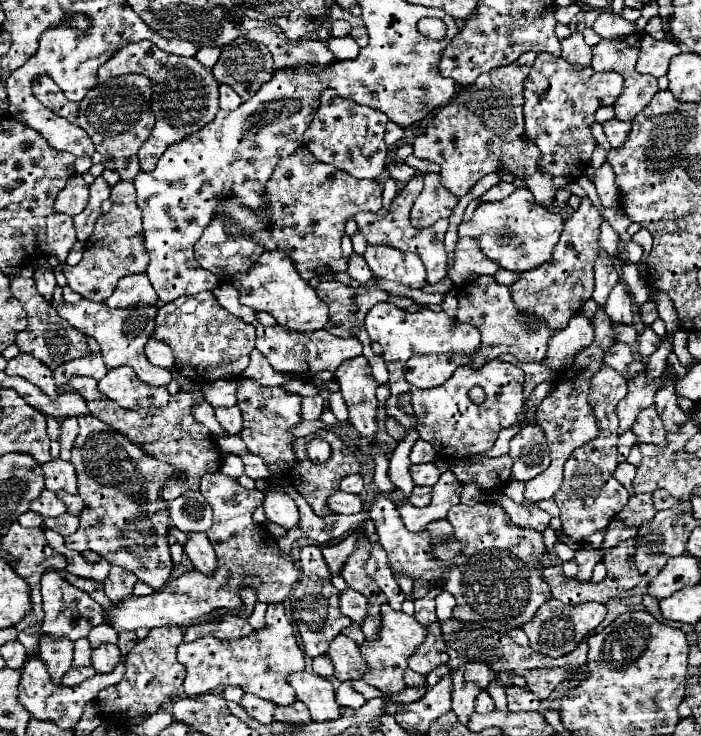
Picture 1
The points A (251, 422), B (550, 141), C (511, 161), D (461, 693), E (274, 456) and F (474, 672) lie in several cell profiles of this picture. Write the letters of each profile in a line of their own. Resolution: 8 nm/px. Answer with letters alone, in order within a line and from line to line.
A E
B
C
D
F

